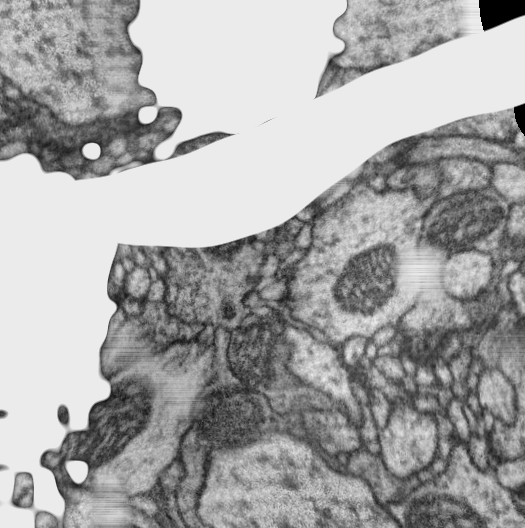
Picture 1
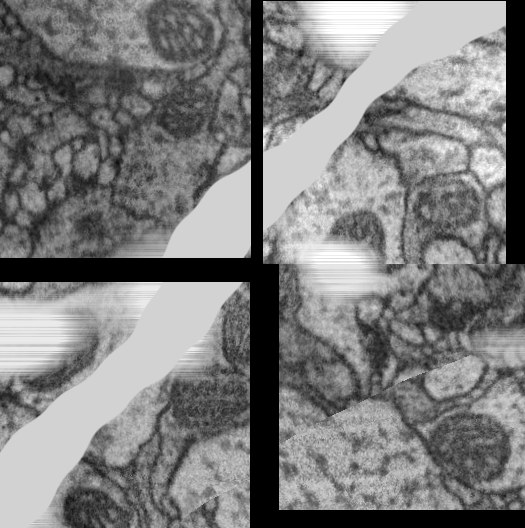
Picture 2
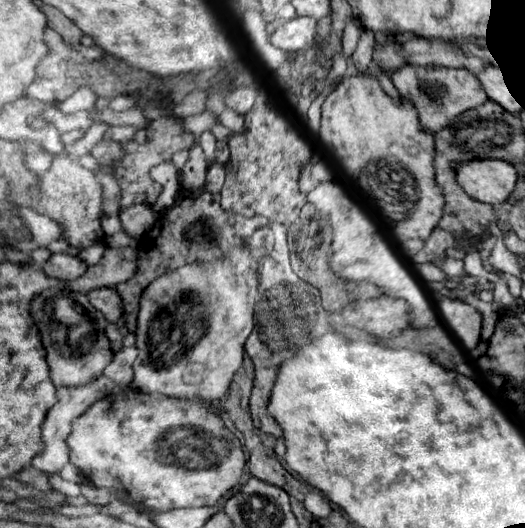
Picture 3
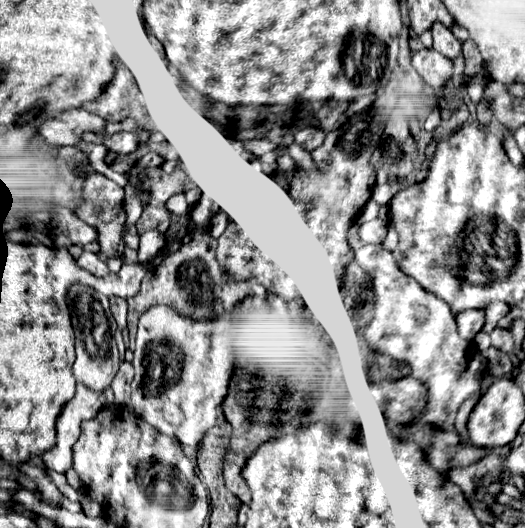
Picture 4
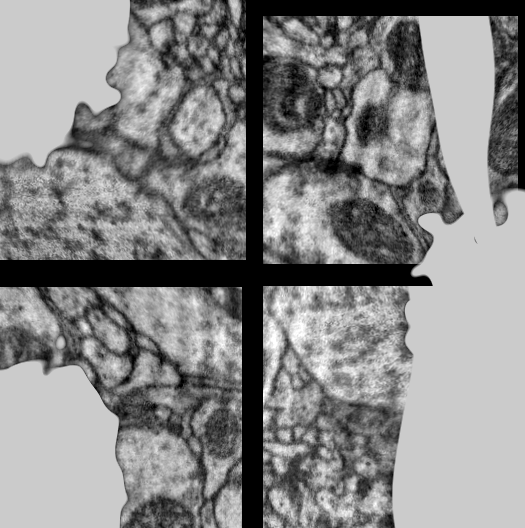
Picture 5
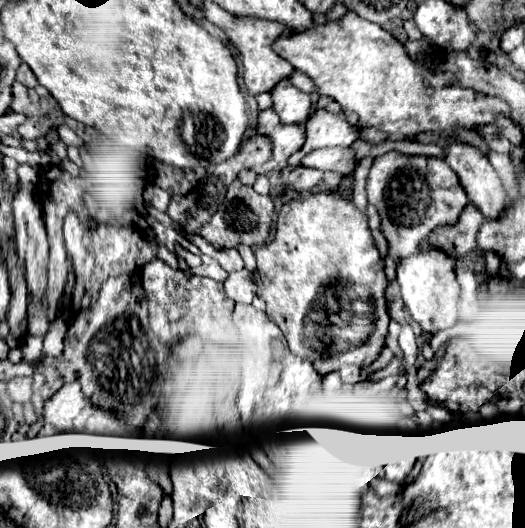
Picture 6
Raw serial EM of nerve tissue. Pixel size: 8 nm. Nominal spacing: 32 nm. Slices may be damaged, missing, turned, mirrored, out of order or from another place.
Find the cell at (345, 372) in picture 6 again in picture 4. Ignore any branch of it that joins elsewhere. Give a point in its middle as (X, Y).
(494, 313)

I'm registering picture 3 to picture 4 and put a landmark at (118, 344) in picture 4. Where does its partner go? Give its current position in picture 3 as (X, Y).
(110, 334)

